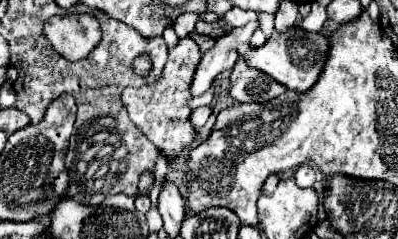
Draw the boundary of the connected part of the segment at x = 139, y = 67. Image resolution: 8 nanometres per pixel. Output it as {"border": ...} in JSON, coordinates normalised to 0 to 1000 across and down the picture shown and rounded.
{"border":[[[354,226],[349,243],[339,243],[334,251],[334,301],[344,310],[344,318],[369,318],[374,301],[379,301],[379,251],[364,234],[364,226]]]}

